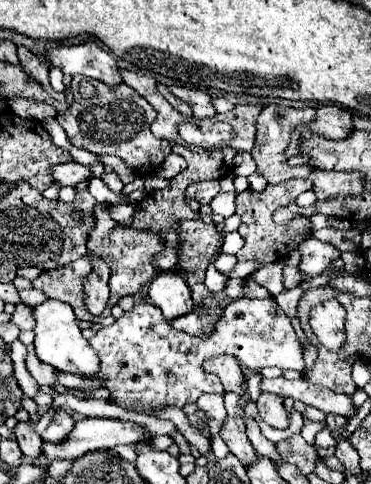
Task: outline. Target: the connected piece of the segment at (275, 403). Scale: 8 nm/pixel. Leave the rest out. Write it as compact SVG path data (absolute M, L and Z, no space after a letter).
M260 394L256 400L260 418L270 424L272 428L288 428L288 414L282 406L282 398L276 398L276 394Z

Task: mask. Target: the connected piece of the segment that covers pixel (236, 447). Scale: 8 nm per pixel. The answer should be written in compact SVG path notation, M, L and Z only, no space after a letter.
M228 418L220 430L220 436L244 468L252 466L258 460L258 452L252 448L246 436L246 424L242 418Z

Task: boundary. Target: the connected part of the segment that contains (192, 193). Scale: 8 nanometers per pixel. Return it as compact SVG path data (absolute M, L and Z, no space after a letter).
M206 180L206 182L196 182L192 188L188 188L186 196L190 200L196 200L198 204L210 204L210 200L220 194L220 184L218 180Z

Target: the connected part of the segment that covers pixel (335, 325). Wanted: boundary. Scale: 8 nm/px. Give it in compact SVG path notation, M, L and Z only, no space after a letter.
M328 300L310 310L310 328L318 336L320 344L328 350L340 350L338 338L342 336L342 314L344 308L338 300Z

